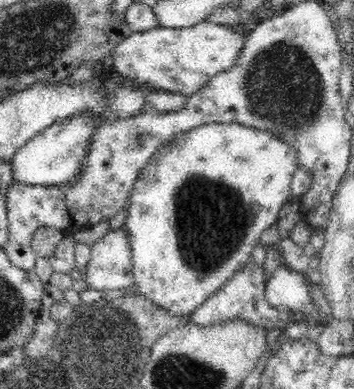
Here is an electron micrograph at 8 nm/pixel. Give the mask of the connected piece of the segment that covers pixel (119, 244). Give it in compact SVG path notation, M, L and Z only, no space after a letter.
M123 227L108 231L91 246L91 258L84 281L101 292L126 290L135 284L128 231Z

